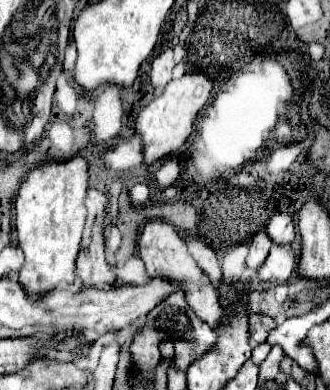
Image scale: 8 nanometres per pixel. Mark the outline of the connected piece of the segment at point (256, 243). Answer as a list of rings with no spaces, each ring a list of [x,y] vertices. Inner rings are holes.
[[[263,228],[251,240],[251,250],[249,250],[249,256],[247,256],[247,266],[249,268],[259,268],[265,262],[267,254],[269,254],[269,248],[271,248],[271,240],[269,240],[269,234],[265,232],[265,228]]]

